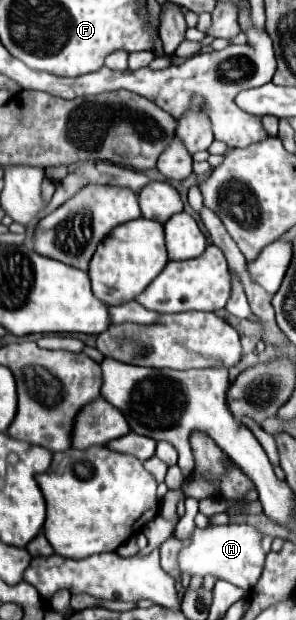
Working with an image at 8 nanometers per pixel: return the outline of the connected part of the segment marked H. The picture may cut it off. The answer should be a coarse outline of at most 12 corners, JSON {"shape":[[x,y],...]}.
{"shape":[[194,529],[180,577],[252,589],[262,573],[260,531]]}

